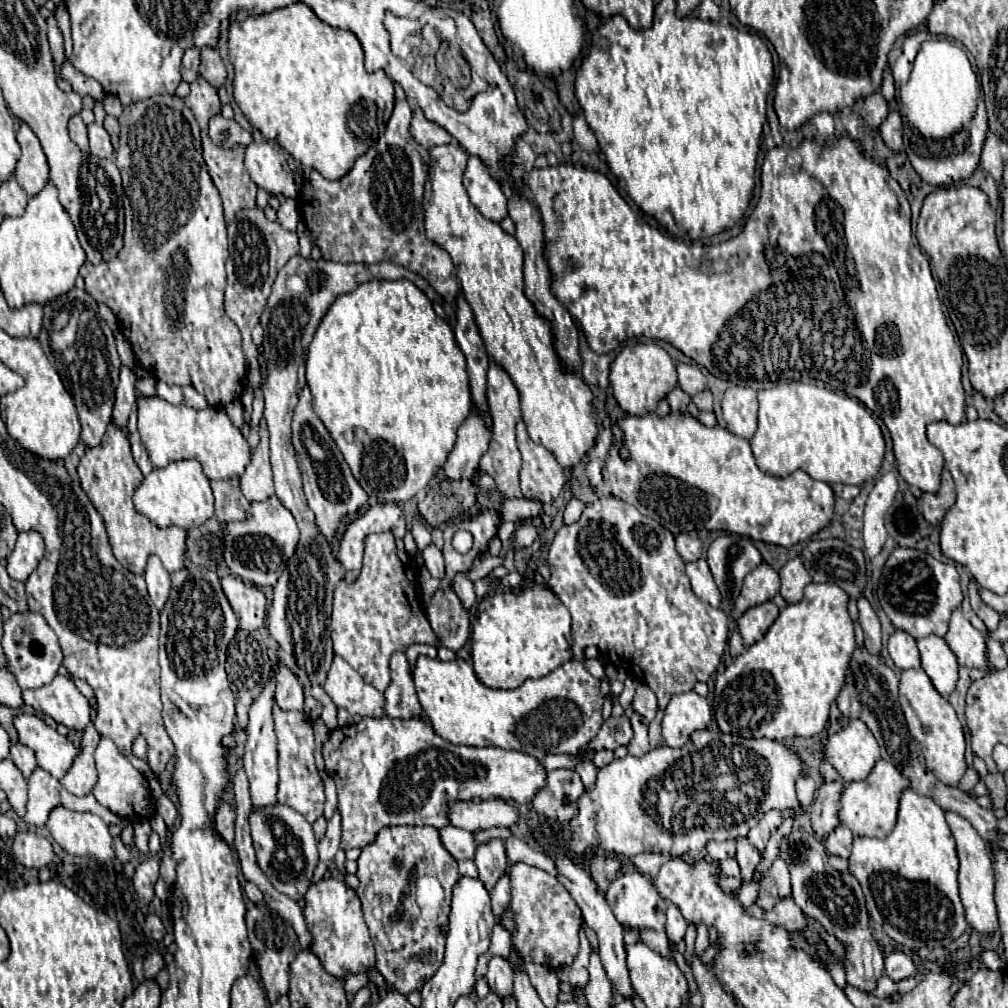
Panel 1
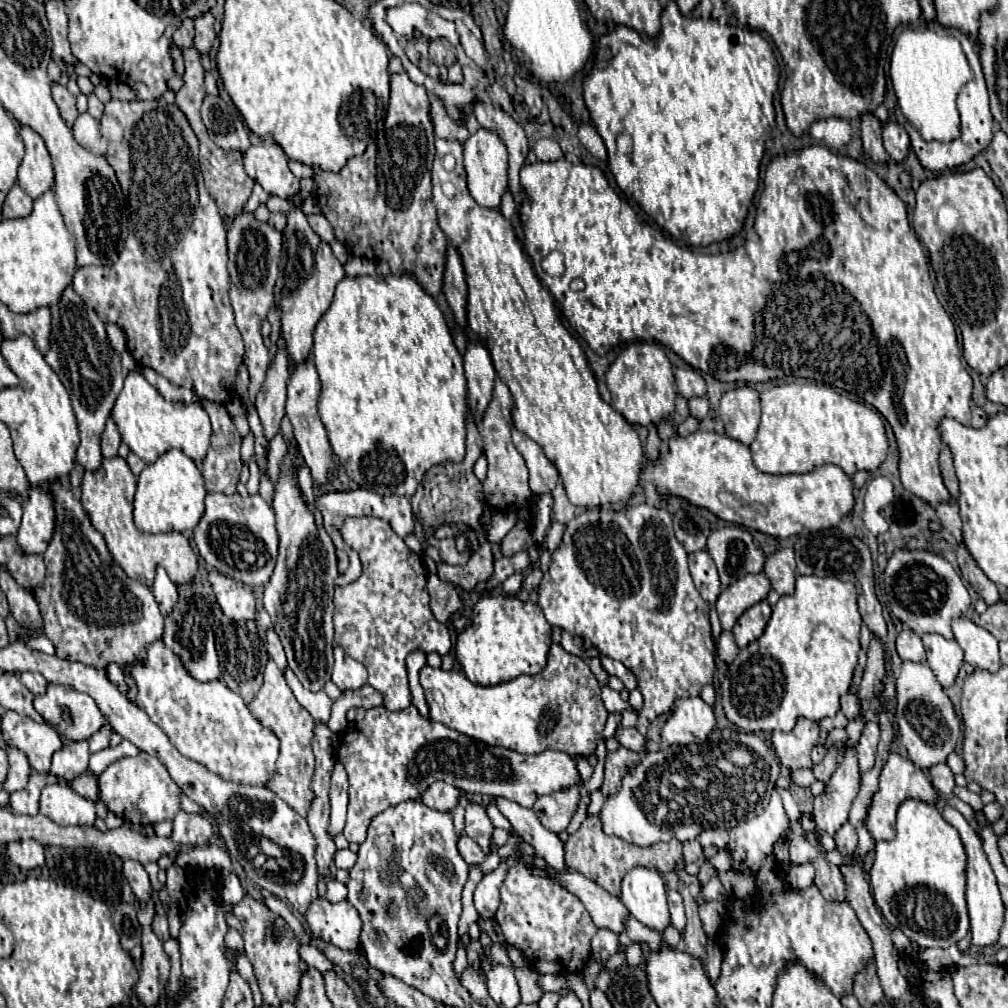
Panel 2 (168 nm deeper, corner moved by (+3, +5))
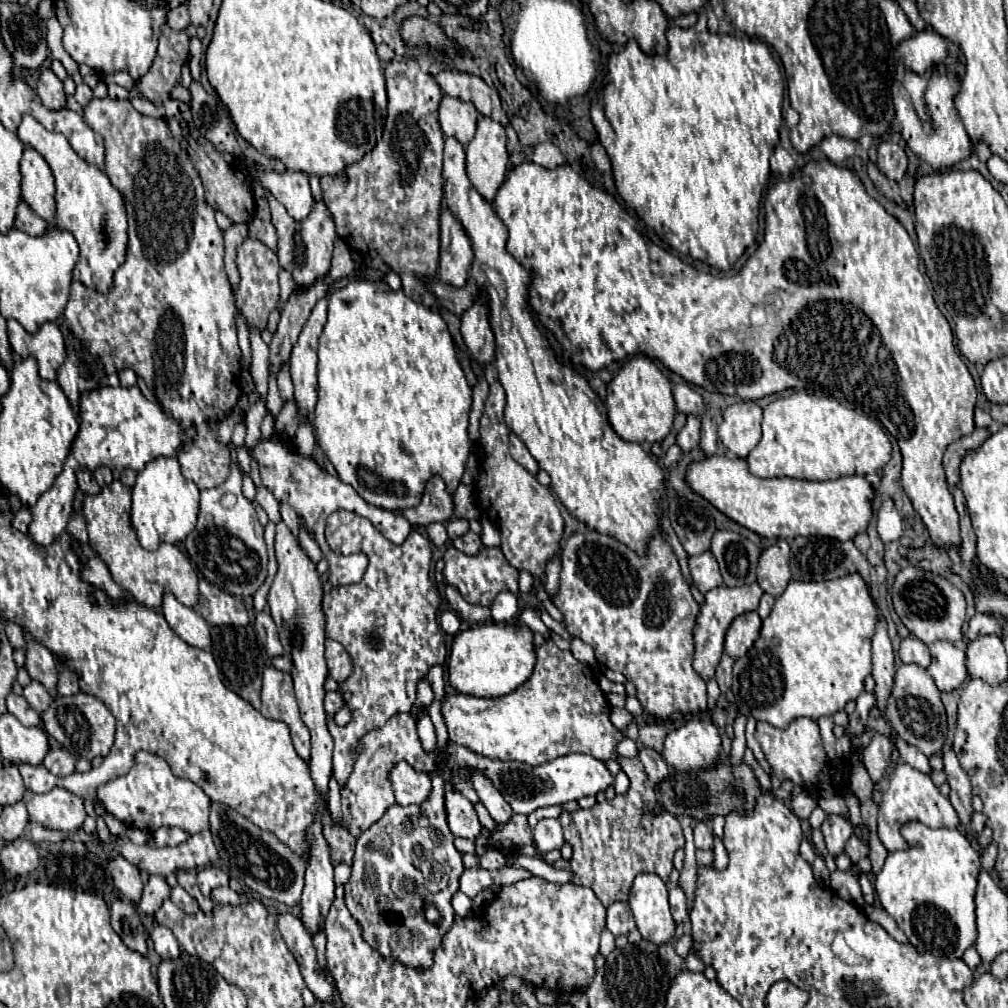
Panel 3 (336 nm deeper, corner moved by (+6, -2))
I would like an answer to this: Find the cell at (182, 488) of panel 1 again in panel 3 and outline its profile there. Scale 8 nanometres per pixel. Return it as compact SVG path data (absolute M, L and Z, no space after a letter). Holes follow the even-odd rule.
M157 457L137 473L133 487L131 523L137 531L143 549L155 551L161 543L179 543L195 527L199 513L199 489L193 481L185 479L175 457Z

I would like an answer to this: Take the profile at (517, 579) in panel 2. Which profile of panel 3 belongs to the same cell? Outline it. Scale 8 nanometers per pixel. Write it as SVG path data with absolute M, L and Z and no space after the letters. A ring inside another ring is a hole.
M501 591L493 605L491 605L491 617L493 621L501 623L501 621L511 621L515 619L519 611L518 598L511 591Z

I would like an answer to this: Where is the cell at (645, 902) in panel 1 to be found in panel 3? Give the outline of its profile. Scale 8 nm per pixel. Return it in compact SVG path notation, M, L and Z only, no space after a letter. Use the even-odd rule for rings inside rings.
M653 873L637 875L629 891L629 905L641 937L649 943L663 945L675 933L675 921L669 913L667 889L661 877Z

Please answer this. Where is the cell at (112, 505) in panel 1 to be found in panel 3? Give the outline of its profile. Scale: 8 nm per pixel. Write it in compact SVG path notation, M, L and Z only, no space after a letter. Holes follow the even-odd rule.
M115 479L111 485L101 487L97 495L85 495L83 515L87 521L89 543L99 553L99 557L109 567L113 579L127 591L131 597L149 607L159 609L163 593L173 593L183 605L193 607L197 603L197 573L189 563L189 557L171 543L161 543L157 551L145 551L135 535L131 525L131 489Z

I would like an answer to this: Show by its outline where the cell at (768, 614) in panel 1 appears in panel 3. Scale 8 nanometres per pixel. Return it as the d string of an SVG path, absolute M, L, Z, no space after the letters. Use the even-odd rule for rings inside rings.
M757 611L739 615L725 635L725 653L729 653L729 657L733 659L743 657L757 641L759 631L761 631L761 617L757 615Z

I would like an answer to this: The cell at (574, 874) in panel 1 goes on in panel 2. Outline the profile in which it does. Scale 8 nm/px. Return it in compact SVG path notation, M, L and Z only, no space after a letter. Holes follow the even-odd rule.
M494 798L494 802L498 810L508 818L512 828L522 836L522 840L532 844L536 848L536 854L542 856L548 862L548 866L552 866L554 870L566 868L564 844L556 834L552 834L540 824L538 816L530 808L524 808L508 798Z

